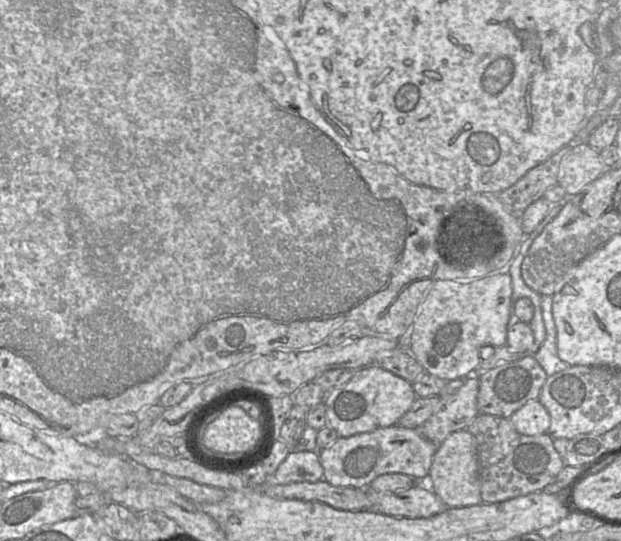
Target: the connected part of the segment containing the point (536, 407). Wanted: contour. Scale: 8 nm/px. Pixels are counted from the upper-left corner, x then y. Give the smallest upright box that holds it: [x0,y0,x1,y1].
[509,399,551,436]

